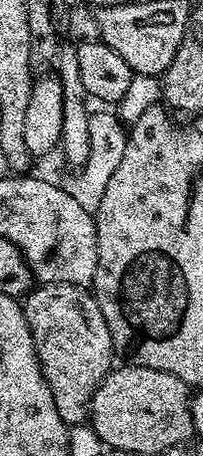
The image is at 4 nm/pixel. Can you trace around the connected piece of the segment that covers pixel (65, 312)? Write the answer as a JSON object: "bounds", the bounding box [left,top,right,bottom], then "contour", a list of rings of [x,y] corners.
{"bounds":[24,283,116,425],"contour":[[[44,283],[25,296],[24,310],[56,410],[67,425],[85,424],[90,418],[92,397],[110,374],[116,359],[108,321],[104,321],[97,299],[85,287]]]}

